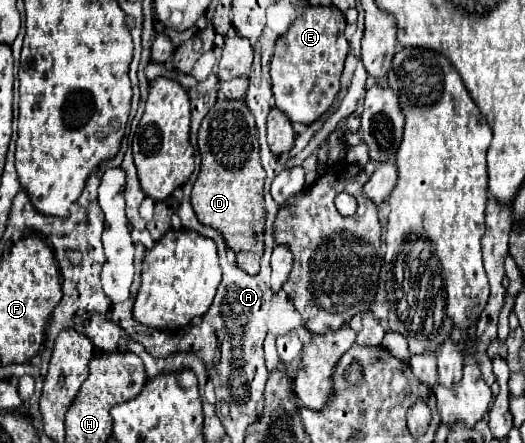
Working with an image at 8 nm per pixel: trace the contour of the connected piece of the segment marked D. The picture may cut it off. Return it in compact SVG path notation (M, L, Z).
M218 99L202 119L202 125L198 129L198 147L202 165L190 195L196 217L204 225L218 229L224 235L226 245L236 251L236 263L250 275L256 275L260 271L260 259L264 251L264 169L258 157L254 115L246 107L246 103L240 99Z

